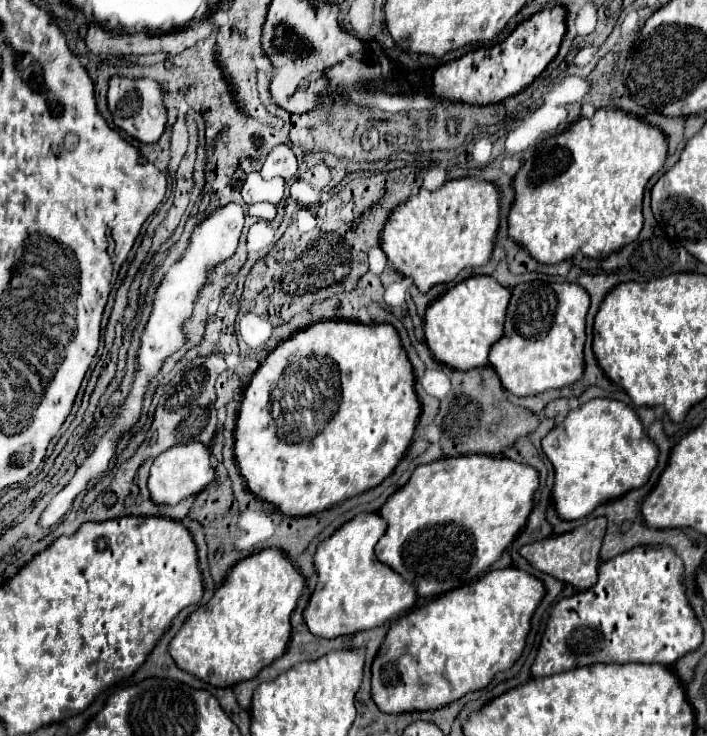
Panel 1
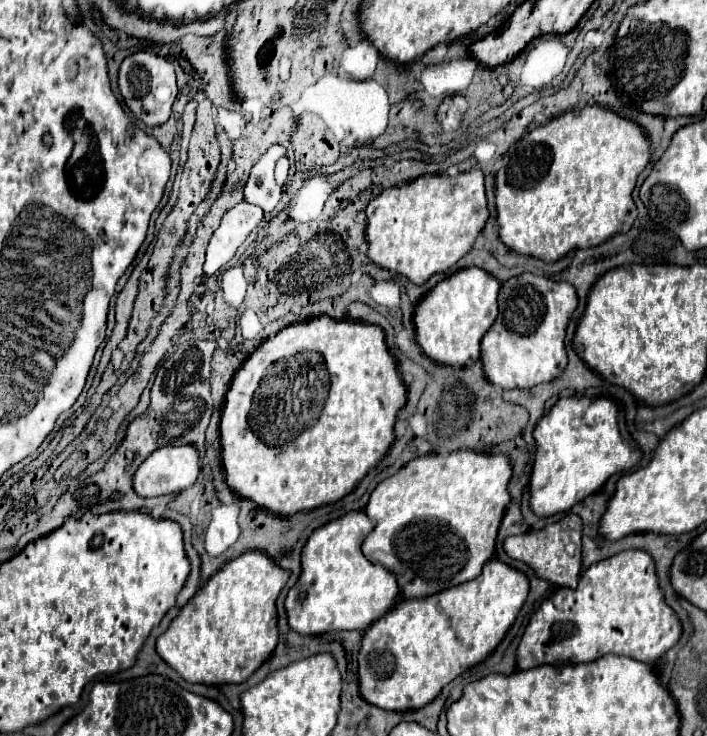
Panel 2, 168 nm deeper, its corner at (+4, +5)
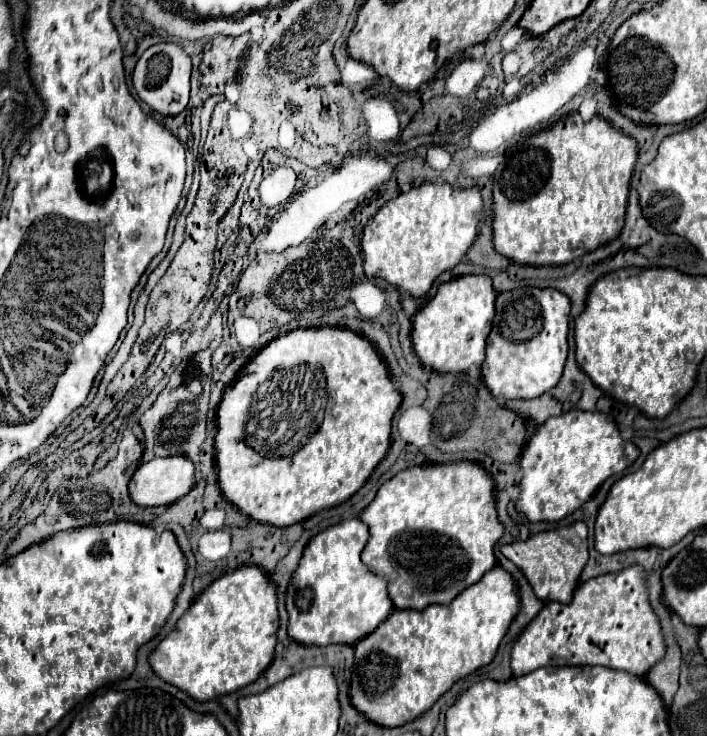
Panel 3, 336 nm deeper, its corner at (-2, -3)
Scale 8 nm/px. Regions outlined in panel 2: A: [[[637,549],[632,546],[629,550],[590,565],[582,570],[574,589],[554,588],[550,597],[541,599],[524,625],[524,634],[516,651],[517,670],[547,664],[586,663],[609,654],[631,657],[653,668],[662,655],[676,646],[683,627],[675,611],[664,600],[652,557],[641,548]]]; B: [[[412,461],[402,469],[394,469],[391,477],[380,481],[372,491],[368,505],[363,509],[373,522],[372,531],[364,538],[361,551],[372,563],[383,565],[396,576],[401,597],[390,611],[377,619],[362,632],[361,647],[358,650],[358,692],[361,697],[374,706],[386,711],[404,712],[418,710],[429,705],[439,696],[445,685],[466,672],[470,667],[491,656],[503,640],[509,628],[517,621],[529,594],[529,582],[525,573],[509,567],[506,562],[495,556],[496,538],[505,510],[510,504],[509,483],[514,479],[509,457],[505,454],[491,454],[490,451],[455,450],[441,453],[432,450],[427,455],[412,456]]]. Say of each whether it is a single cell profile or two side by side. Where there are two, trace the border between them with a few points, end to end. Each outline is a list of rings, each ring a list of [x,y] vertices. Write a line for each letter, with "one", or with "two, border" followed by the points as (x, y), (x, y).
A: one
B: two, border (494, 556), (481, 568), (477, 576), (471, 580), (460, 582), (421, 598), (401, 597)

